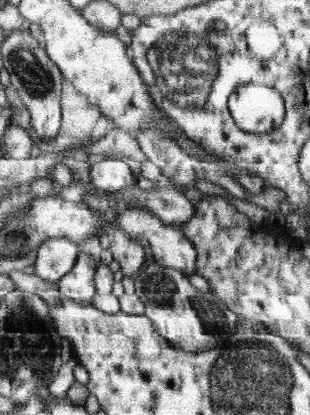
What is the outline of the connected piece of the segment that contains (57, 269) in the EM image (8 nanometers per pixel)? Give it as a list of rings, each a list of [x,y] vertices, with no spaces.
[[[66,238],[46,240],[36,253],[34,274],[59,286],[61,278],[74,268],[80,251],[76,243]]]

